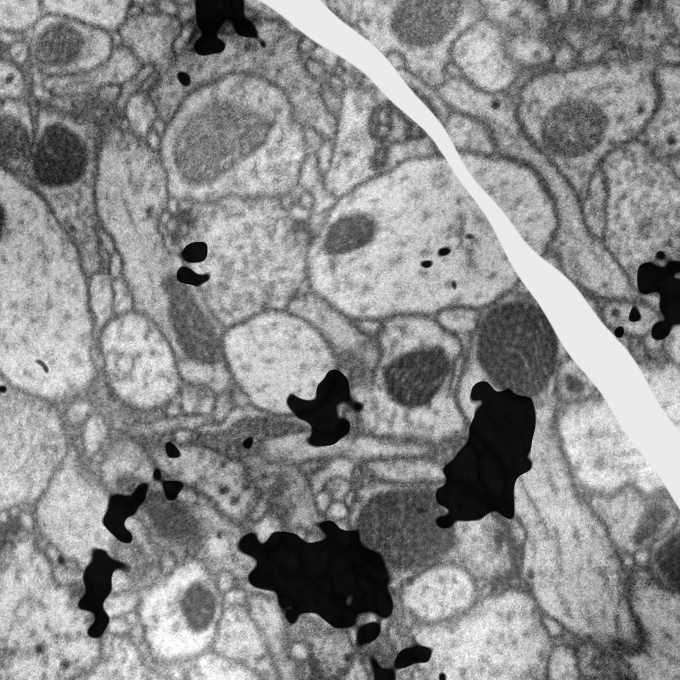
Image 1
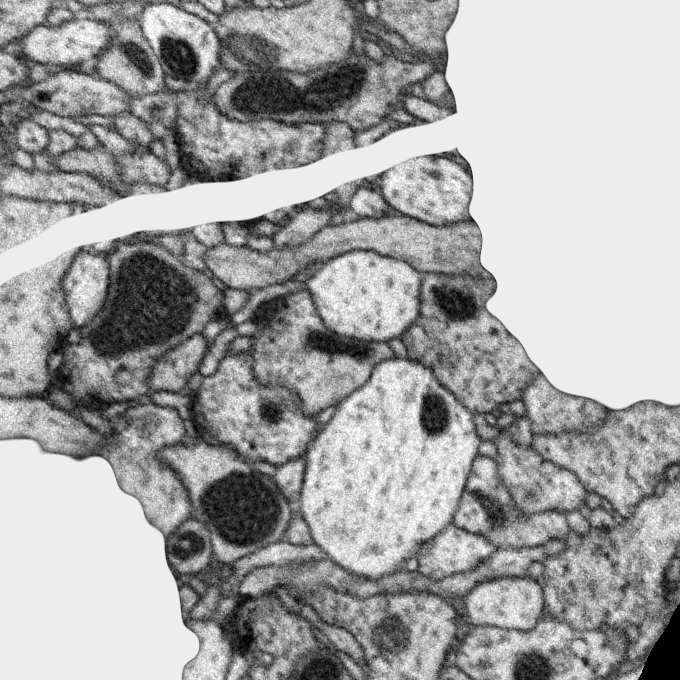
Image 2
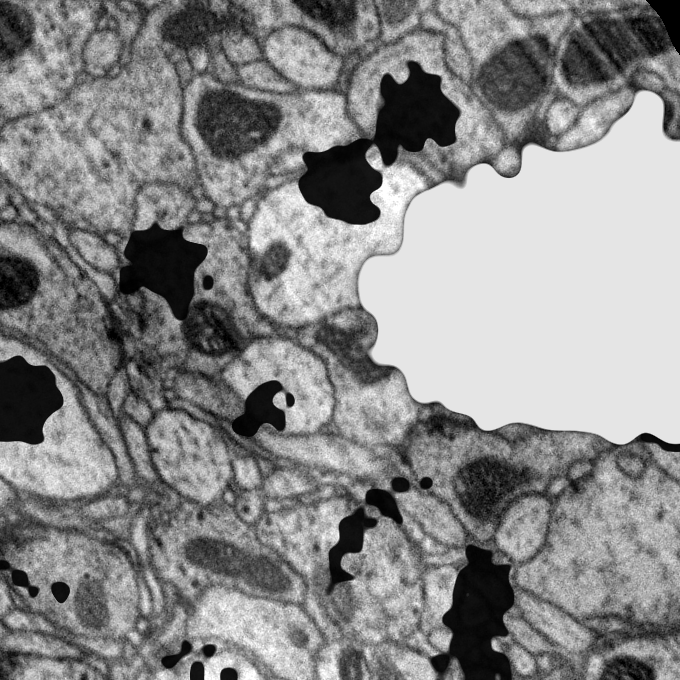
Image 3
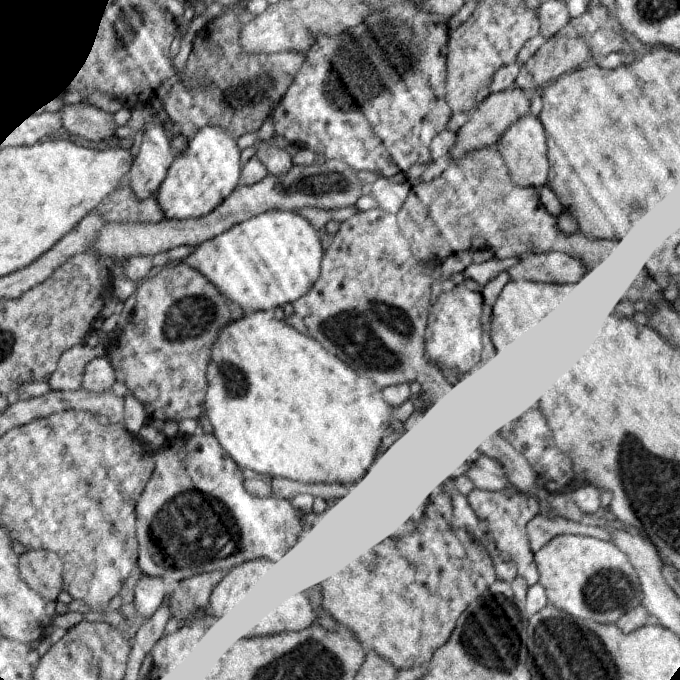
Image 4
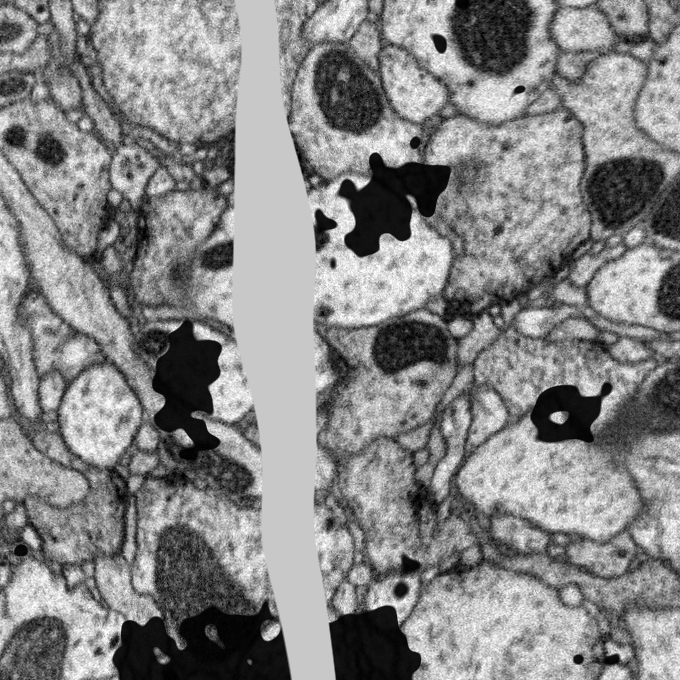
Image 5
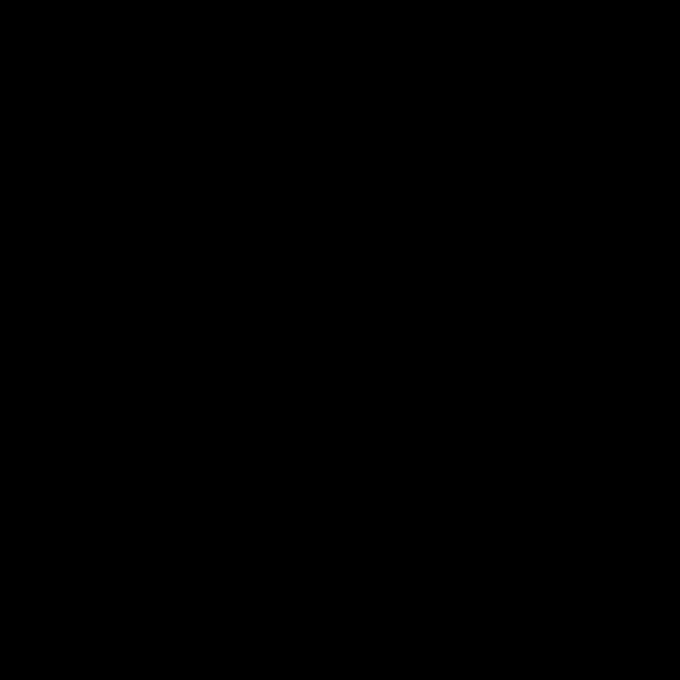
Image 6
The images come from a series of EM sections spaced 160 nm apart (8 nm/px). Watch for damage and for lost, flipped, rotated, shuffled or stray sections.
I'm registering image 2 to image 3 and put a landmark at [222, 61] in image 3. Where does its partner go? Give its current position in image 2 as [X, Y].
[580, 543]

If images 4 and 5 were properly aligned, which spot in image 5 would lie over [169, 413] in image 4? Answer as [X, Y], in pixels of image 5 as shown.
[222, 185]

